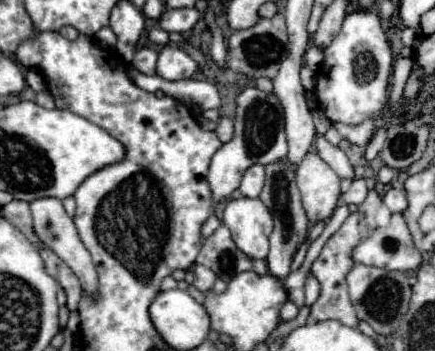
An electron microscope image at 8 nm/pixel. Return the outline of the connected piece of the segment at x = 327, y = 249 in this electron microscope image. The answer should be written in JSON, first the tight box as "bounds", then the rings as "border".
{"bounds":[311,212,363,326],"border":[[[353,212],[349,214],[349,218],[343,222],[343,226],[327,240],[327,244],[323,246],[319,258],[313,262],[311,266],[311,274],[319,280],[321,284],[321,294],[317,298],[317,302],[311,306],[311,318],[313,320],[339,320],[347,326],[357,326],[357,316],[355,316],[355,308],[349,300],[349,294],[347,294],[347,284],[345,284],[345,274],[347,270],[351,268],[353,264],[353,248],[361,242],[361,232],[359,232],[359,226],[363,222],[363,214],[361,212]]]}

